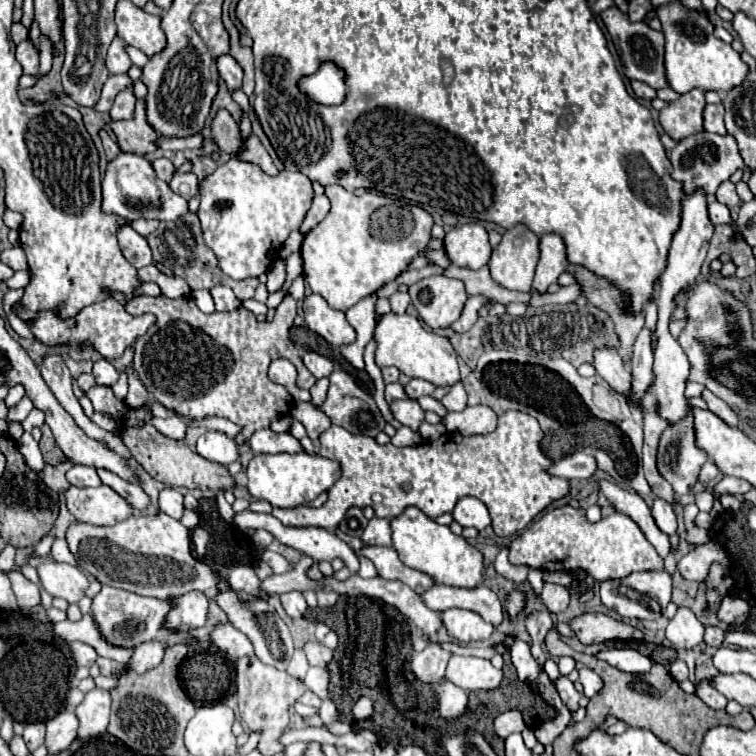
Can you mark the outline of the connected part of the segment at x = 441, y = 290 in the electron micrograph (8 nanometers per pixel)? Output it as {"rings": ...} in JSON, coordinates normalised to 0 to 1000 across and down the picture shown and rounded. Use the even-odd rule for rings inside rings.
{"rings":[[[591,365],[560,368],[541,381],[541,389],[560,426],[573,437],[594,434],[618,399],[615,376]]]}

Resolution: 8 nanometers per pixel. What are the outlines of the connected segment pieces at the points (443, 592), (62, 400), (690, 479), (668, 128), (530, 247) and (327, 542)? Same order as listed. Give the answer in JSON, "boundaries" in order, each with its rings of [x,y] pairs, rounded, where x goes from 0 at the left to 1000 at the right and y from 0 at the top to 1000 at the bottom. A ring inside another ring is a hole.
{"boundaries":[[[[642,772],[628,778],[602,778],[602,775],[573,775],[560,786],[560,796],[567,807],[586,810],[594,804],[615,804],[639,815],[639,820],[660,828],[668,820],[665,799],[660,788]]],[[[62,468],[57,474],[57,481],[54,481],[54,495],[57,495],[57,503],[62,505],[62,511],[67,513],[67,519],[73,521],[73,526],[78,529],[78,534],[99,553],[99,558],[126,582],[134,582],[139,585],[144,593],[149,593],[152,598],[157,598],[163,606],[173,606],[173,598],[168,595],[168,590],[163,590],[163,582],[155,577],[155,574],[147,574],[147,571],[139,571],[134,569],[131,563],[126,563],[107,542],[97,516],[94,516],[94,495],[91,495],[91,487],[86,484],[86,476],[81,468]]],[[[909,534],[909,553],[903,553],[903,558],[893,558],[893,563],[882,563],[882,569],[874,574],[872,582],[872,595],[869,595],[869,622],[872,627],[890,643],[893,656],[903,656],[911,653],[914,646],[919,643],[922,632],[925,632],[925,622],[927,616],[938,608],[933,595],[925,595],[925,590],[919,590],[919,563],[917,563],[917,553],[914,553],[914,534]]],[[[914,119],[885,135],[882,143],[872,148],[872,161],[888,183],[903,185],[930,172],[930,143],[930,119]]],[[[681,299],[671,304],[652,331],[647,344],[649,368],[671,381],[684,386],[700,386],[708,352],[713,344],[713,312],[705,310],[697,299]]],[[[324,675],[324,677],[319,677],[319,680],[311,680],[311,693],[313,693],[319,701],[324,701],[324,698],[351,698],[351,701],[356,701],[372,720],[385,722],[385,725],[390,725],[390,728],[396,728],[396,730],[411,735],[417,743],[440,741],[440,738],[454,738],[454,741],[456,741],[456,749],[464,754],[464,759],[472,759],[472,754],[475,754],[475,741],[472,741],[470,730],[467,730],[446,706],[440,706],[440,704],[435,704],[435,701],[430,701],[430,698],[411,698],[411,696],[409,696],[409,698],[382,698],[382,696],[374,696],[374,693],[372,693],[364,683],[358,683],[358,680],[337,680],[337,677],[332,677],[332,675]]]]}

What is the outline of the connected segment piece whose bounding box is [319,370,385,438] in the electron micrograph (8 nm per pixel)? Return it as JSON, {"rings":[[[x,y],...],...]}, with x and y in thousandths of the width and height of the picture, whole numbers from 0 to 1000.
{"rings":[[[443,489],[435,503],[438,511],[433,529],[422,540],[438,553],[440,561],[462,569],[464,574],[496,579],[507,569],[509,556],[493,524],[478,516],[454,489]]]}

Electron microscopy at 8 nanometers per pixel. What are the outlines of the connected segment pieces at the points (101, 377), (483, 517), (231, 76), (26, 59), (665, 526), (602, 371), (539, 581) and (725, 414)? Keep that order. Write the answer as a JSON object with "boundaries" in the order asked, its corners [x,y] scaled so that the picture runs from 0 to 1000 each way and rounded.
{"boundaries":[[[[134,474],[134,476],[128,476],[123,481],[123,497],[126,497],[128,508],[134,508],[134,511],[149,511],[155,505],[155,500],[157,500],[157,492],[152,489],[152,484],[144,476]]],[[[626,656],[610,659],[599,675],[599,685],[610,696],[626,696],[631,701],[642,701],[649,693],[647,677],[642,667]]],[[[303,71],[290,74],[290,77],[287,77],[287,93],[290,93],[290,103],[300,111],[300,116],[303,116],[306,124],[319,116],[321,90],[311,82],[308,74],[303,74]]],[[[36,50],[25,61],[21,61],[21,78],[30,87],[30,98],[49,98],[52,90],[52,69],[46,66],[44,56]]],[[[869,659],[861,675],[864,675],[864,685],[866,685],[869,696],[874,698],[874,704],[880,704],[882,709],[896,704],[896,683],[893,683],[893,675],[885,664]]],[[[792,458],[784,463],[784,484],[790,495],[798,497],[811,516],[829,521],[835,513],[835,495],[829,492],[821,468],[811,458]]],[[[702,751],[700,754],[700,775],[702,775],[702,780],[705,780],[705,786],[708,788],[713,788],[716,786],[716,778],[718,778],[718,757],[716,754],[708,754],[708,751]]],[[[930,516],[927,526],[935,532],[938,542],[940,542],[946,550],[951,550],[959,561],[964,561],[964,563],[975,563],[975,548],[972,548],[972,545],[954,529],[954,526],[948,526],[948,524],[940,521],[938,516]]]]}

